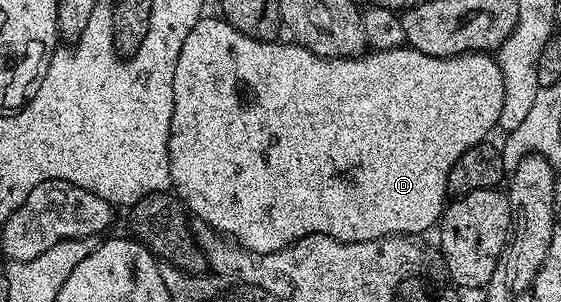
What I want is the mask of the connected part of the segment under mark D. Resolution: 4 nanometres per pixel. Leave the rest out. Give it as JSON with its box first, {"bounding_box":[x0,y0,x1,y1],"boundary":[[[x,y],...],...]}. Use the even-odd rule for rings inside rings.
{"bounding_box":[168,16,504,254],"boundary":[[[203,16],[199,18],[198,23],[188,32],[184,39],[184,48],[180,48],[180,56],[176,60],[176,72],[172,80],[172,96],[174,97],[174,107],[172,108],[172,124],[170,125],[170,135],[168,136],[168,160],[170,161],[170,180],[172,190],[177,197],[181,198],[182,205],[193,217],[204,220],[213,230],[219,234],[233,240],[237,245],[248,248],[252,252],[267,254],[276,252],[290,246],[293,242],[298,242],[310,234],[326,234],[338,242],[363,242],[364,240],[376,240],[377,238],[393,238],[395,236],[422,236],[425,230],[433,231],[439,225],[442,212],[448,202],[446,185],[448,184],[448,172],[468,148],[476,144],[487,141],[491,137],[490,129],[493,131],[500,120],[500,107],[504,105],[504,76],[500,76],[497,57],[491,56],[486,52],[471,52],[468,54],[457,54],[455,58],[437,58],[428,56],[419,50],[409,48],[399,48],[396,50],[374,50],[373,52],[363,53],[357,58],[321,58],[307,50],[305,46],[299,46],[293,41],[275,40],[272,42],[261,42],[255,38],[244,36],[232,24],[228,24],[221,17],[209,18]]]}

